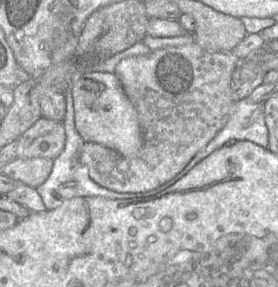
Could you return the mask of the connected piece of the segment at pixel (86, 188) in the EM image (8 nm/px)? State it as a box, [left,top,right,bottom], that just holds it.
[36,86,167,210]

